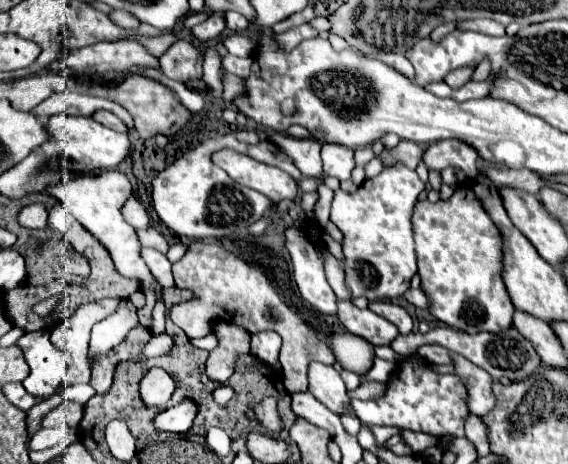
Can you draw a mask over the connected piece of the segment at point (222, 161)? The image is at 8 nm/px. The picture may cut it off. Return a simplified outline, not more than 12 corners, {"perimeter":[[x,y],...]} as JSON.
{"perimeter":[[236,150],[212,162],[232,180],[274,202],[294,200],[296,182],[274,166]]}

